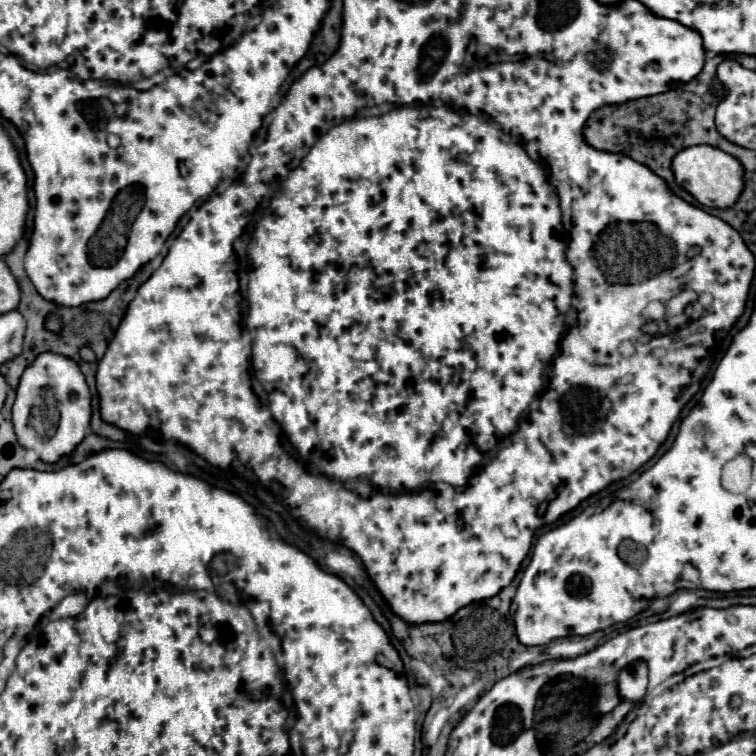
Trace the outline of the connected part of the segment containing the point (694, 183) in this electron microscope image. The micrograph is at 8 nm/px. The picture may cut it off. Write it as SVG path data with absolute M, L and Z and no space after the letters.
M705 144L681 150L673 158L673 172L675 172L675 180L687 192L691 192L697 198L697 202L701 202L707 208L731 208L737 202L739 194L743 192L743 184L745 184L745 170L741 162L727 152Z

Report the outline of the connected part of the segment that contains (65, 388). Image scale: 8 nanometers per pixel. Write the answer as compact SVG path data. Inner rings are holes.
M53 352L39 354L35 358L35 362L23 372L21 382L17 386L17 400L13 404L13 430L17 434L19 444L23 448L35 450L43 462L55 464L61 456L71 454L79 446L79 442L87 434L89 420L91 420L91 394L89 394L89 386L87 386L85 378L83 378L79 366L73 360L69 360L65 356L59 356L59 354L53 354ZM37 388L49 388L49 390L53 390L53 394L57 396L57 402L59 402L59 414L61 414L59 426L57 426L55 436L49 438L49 440L39 440L35 436L35 430L27 422Z

